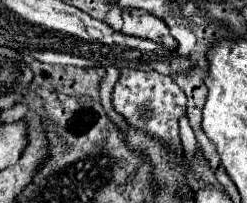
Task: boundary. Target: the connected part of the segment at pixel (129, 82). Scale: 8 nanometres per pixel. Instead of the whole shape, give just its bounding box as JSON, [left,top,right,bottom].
[112,70,186,152]

